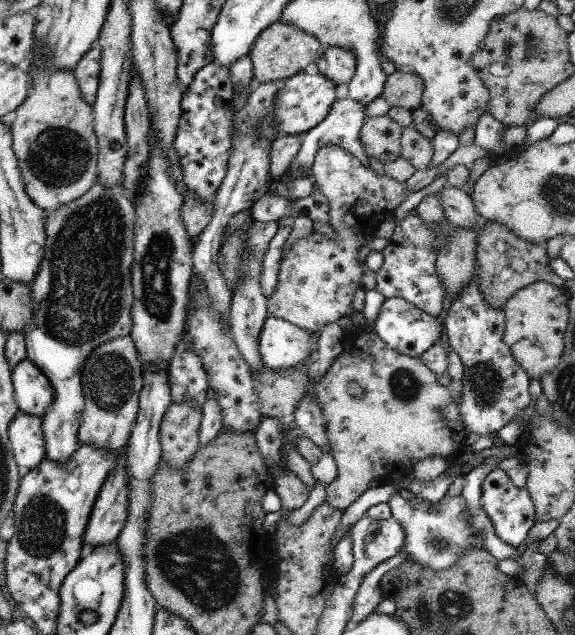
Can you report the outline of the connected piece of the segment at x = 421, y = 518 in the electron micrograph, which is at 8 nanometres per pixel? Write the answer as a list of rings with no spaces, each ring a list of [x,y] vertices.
[[[399,493],[392,495],[388,507],[396,521],[404,526],[404,547],[402,552],[407,553],[406,560],[414,561],[422,567],[430,567],[432,571],[448,571],[457,567],[460,557],[472,549],[484,549],[484,541],[480,533],[470,529],[468,517],[464,513],[464,499],[462,495],[446,495],[440,499],[438,505],[430,505],[430,501],[415,498],[408,501]]]

